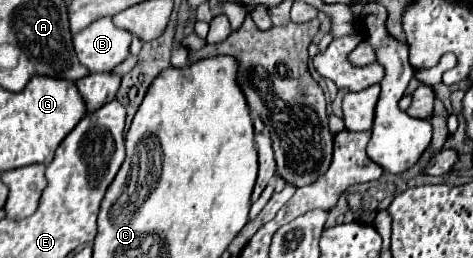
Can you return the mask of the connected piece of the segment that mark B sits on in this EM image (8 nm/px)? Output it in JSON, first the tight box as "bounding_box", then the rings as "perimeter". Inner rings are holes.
{"bounding_box":[73,16,131,72],"perimeter":[[[111,16],[91,22],[73,36],[77,58],[89,72],[111,72],[129,56],[131,34],[117,28]]]}

